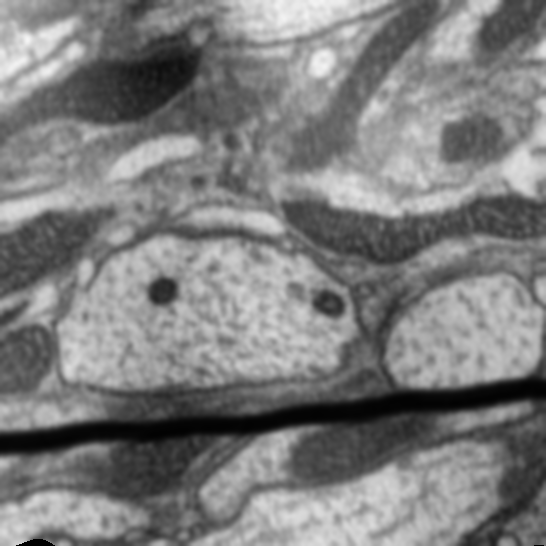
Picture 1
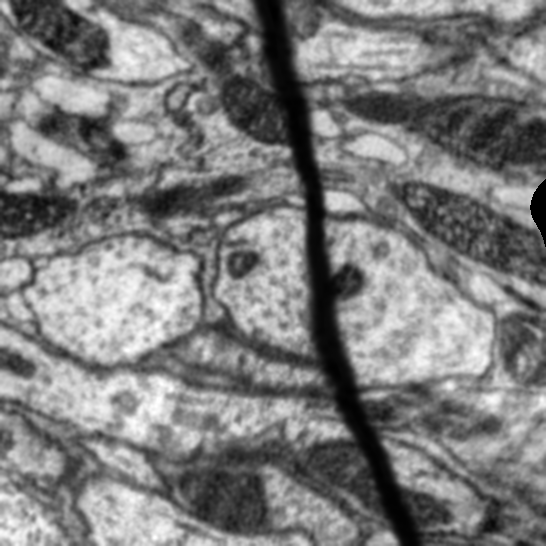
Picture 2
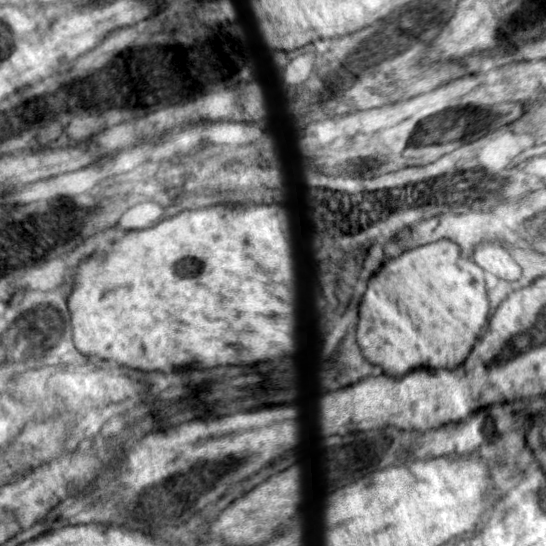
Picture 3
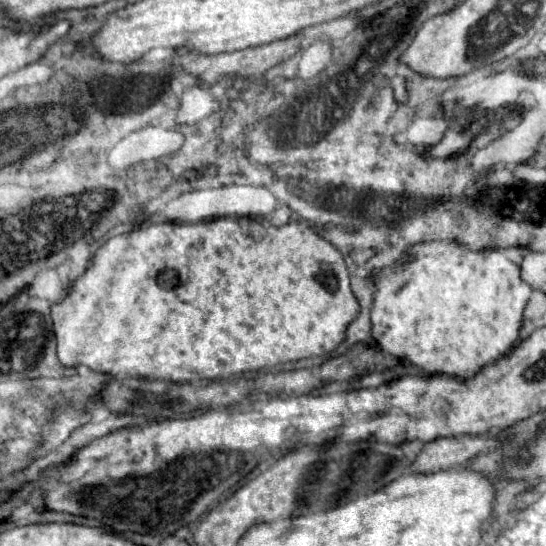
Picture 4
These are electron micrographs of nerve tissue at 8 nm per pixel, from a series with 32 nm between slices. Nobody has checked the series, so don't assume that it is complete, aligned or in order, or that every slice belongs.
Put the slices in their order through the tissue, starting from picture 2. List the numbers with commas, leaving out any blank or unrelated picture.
2, 4, 1, 3

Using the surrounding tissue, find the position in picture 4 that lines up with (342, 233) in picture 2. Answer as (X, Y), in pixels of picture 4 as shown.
(184, 239)

